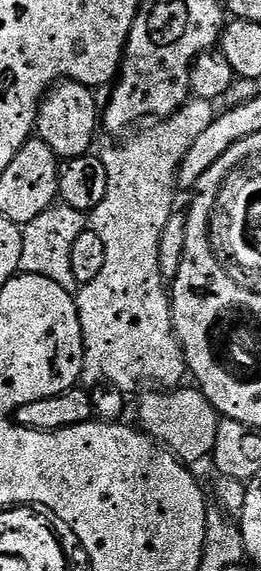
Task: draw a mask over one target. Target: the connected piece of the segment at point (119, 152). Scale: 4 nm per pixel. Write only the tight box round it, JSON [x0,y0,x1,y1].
[77,98,216,392]

